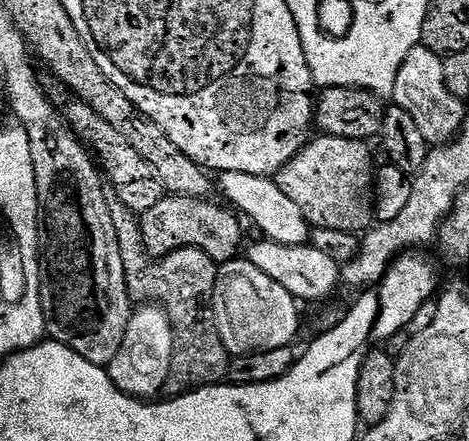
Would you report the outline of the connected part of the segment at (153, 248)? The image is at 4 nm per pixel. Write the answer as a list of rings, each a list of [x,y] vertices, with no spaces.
[[[174,194],[154,204],[154,208],[147,210],[140,218],[140,231],[148,253],[163,256],[182,248],[198,248],[217,264],[230,262],[237,257],[241,253],[241,219],[227,205],[219,206],[212,201],[208,198],[187,198]]]

